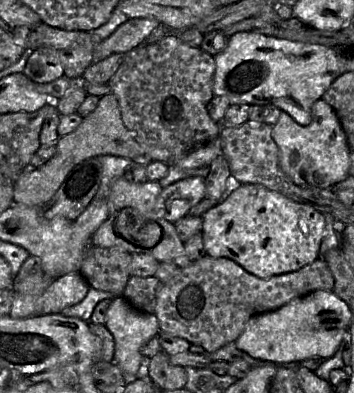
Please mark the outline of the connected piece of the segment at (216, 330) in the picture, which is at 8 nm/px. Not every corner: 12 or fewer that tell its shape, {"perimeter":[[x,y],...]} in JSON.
{"perimeter":[[205,255],[156,293],[160,332],[212,353],[253,316],[333,291],[321,257],[263,279]]}

